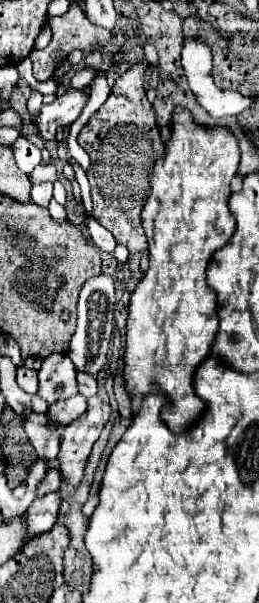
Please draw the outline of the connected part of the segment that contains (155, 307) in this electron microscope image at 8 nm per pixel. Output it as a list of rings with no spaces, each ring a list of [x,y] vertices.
[[[177,106],[171,120],[171,136],[165,144],[165,156],[153,166],[151,194],[141,212],[143,230],[149,242],[149,268],[129,300],[125,388],[131,398],[149,392],[165,392],[171,406],[163,408],[161,414],[173,432],[181,432],[181,428],[193,424],[205,408],[193,392],[193,372],[197,364],[209,356],[219,328],[217,298],[205,282],[205,268],[215,250],[219,250],[235,232],[235,218],[227,208],[227,200],[231,196],[229,184],[239,168],[239,158],[241,150],[231,128],[197,124],[187,108]]]

